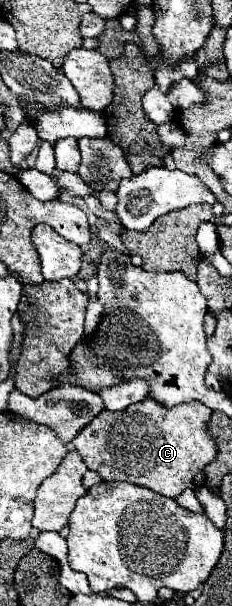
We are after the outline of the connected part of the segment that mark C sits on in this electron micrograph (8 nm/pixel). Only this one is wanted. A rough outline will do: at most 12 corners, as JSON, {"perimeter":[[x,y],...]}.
{"perimeter":[[202,402],[102,410],[70,442],[104,482],[176,498],[216,456]]}

